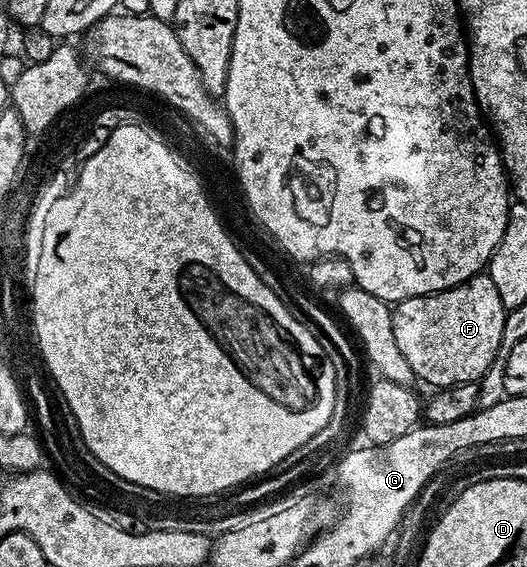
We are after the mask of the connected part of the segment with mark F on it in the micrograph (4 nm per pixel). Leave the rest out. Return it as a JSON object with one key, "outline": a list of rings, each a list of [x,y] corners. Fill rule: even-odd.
{"outline":[[[481,273],[437,295],[419,295],[395,304],[394,341],[398,341],[413,376],[425,379],[429,388],[479,383],[498,353],[505,314],[494,281]]]}

